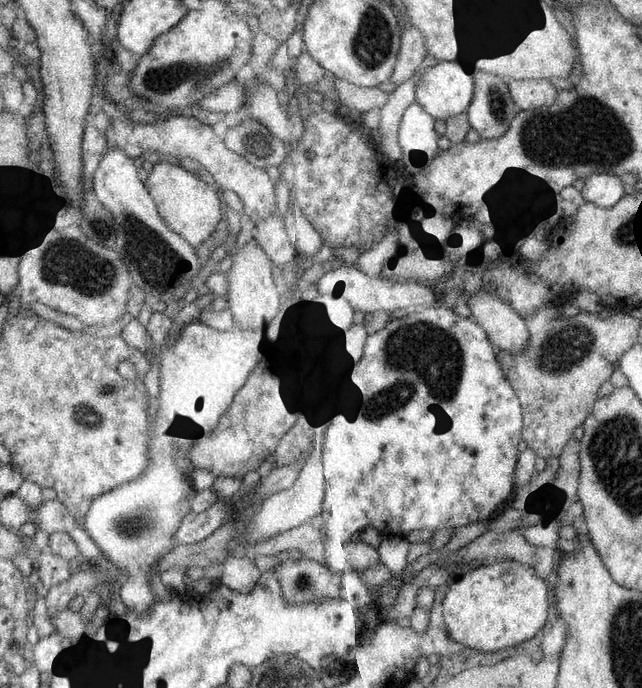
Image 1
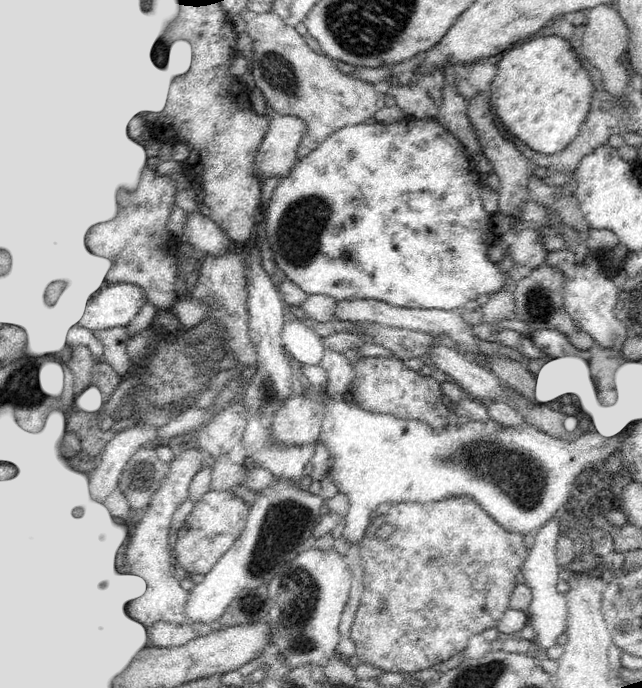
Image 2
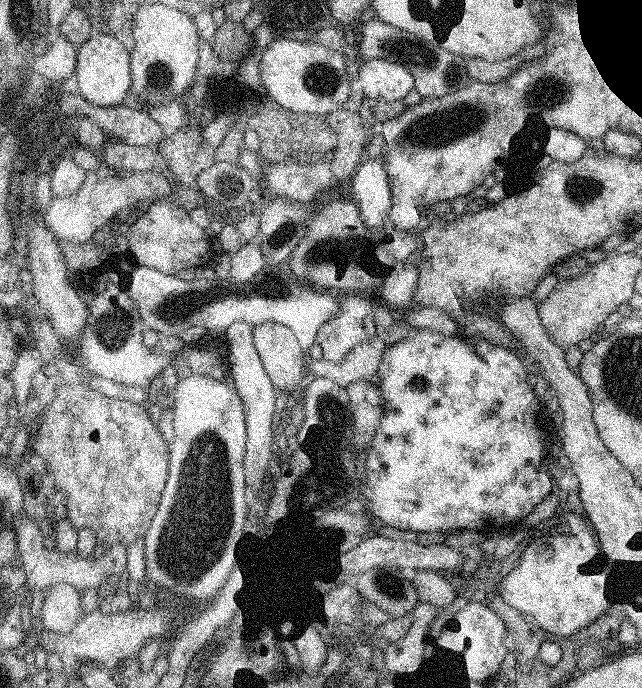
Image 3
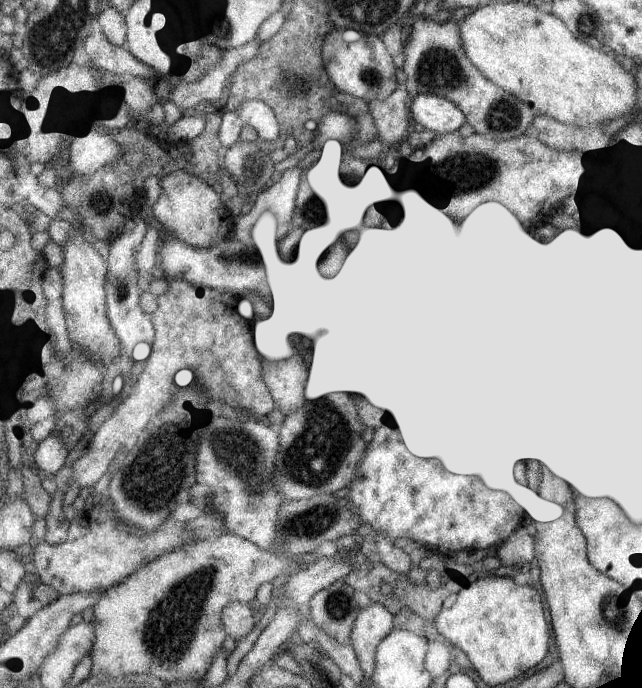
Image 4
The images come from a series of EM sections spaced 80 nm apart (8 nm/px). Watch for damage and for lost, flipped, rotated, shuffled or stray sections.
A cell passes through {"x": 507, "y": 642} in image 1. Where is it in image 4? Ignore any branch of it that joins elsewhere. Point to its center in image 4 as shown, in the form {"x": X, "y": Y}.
{"x": 501, "y": 628}

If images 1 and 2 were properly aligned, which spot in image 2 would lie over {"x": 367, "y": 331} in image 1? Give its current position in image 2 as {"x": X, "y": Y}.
{"x": 296, "y": 296}

